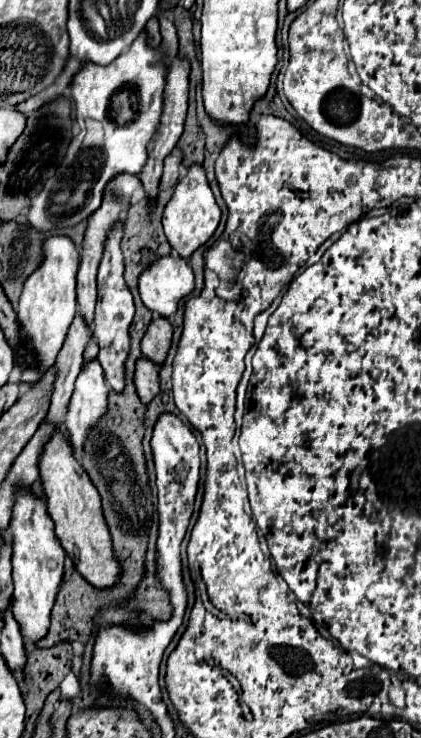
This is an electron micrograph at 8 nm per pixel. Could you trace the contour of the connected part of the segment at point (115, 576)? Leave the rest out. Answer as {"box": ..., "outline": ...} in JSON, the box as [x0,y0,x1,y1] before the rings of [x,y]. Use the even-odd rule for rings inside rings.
{"box":[39,432,121,588],"outline":[[[55,432],[49,446],[45,446],[39,472],[47,496],[47,512],[55,522],[55,534],[63,550],[73,560],[77,572],[93,588],[113,588],[119,582],[121,564],[113,552],[111,534],[101,512],[101,500],[97,496],[97,488],[93,488],[91,480],[85,476],[85,470],[75,460],[71,446],[61,432]]]}

